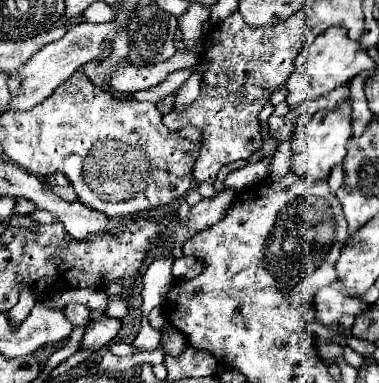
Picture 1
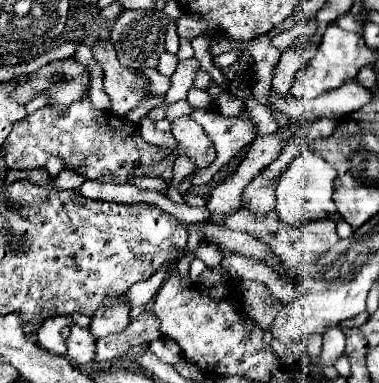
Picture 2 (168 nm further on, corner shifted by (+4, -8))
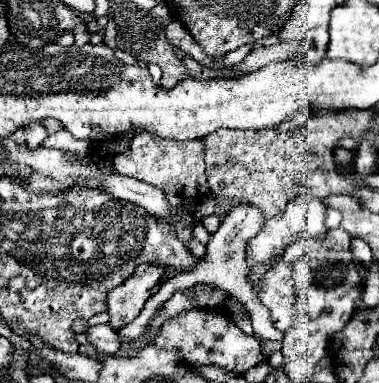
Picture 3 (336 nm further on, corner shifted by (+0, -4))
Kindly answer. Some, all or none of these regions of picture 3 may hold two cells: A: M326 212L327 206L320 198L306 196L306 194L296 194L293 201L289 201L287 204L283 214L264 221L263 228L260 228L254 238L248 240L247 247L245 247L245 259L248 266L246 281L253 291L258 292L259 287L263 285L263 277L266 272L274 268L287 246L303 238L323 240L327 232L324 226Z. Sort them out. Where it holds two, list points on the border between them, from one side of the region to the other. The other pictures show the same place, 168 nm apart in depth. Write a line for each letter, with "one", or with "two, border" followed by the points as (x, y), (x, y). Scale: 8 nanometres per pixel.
A: one

